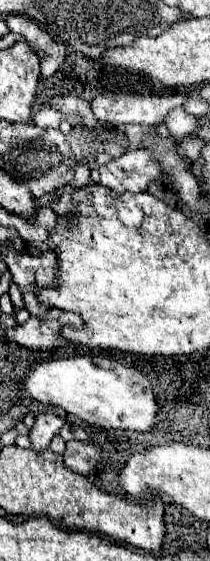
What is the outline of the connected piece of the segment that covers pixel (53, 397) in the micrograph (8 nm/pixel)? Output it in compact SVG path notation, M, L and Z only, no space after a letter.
M91 357L45 361L33 367L33 371L25 379L25 387L33 399L57 405L69 415L77 415L91 425L127 431L167 429L159 419L159 407L149 379L115 359L95 357L95 363Z

